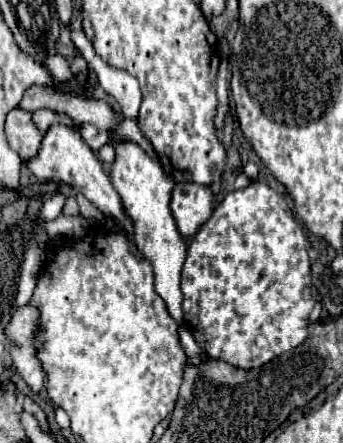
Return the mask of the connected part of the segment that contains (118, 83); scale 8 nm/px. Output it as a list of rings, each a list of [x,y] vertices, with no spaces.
[[[71,29],[70,34],[74,45],[80,50],[79,52],[85,58],[85,62],[89,64],[89,68],[95,70],[101,88],[117,100],[117,104],[121,108],[121,114],[125,118],[137,120],[139,104],[141,104],[141,88],[139,88],[137,80],[131,74],[123,72],[123,70],[117,70],[117,68],[107,66],[93,52],[93,46],[91,46],[91,42],[86,38],[83,31],[78,32]]]

